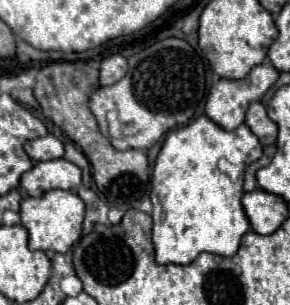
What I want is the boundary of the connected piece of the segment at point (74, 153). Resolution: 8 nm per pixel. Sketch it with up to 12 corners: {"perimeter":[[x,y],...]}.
{"perimeter":[[72,143],[65,144],[64,158],[82,170],[82,184],[91,185],[90,164]]}

